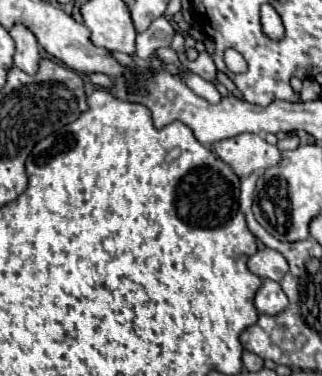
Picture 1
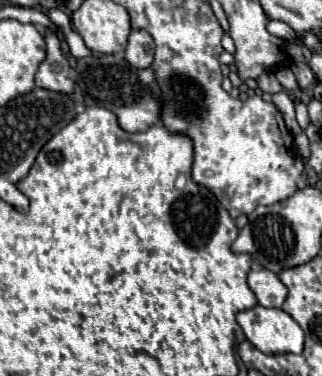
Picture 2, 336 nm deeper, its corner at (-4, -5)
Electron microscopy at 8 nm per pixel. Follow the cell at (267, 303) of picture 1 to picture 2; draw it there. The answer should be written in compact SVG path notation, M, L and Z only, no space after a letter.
M256 305L236 315L246 339L264 353L300 353L304 347L304 331L282 309Z

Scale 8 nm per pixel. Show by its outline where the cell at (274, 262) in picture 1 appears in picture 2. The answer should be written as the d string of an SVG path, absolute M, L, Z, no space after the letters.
M262 267L248 273L248 285L262 307L282 307L288 295L288 287L280 281L280 277L274 271L266 271Z

